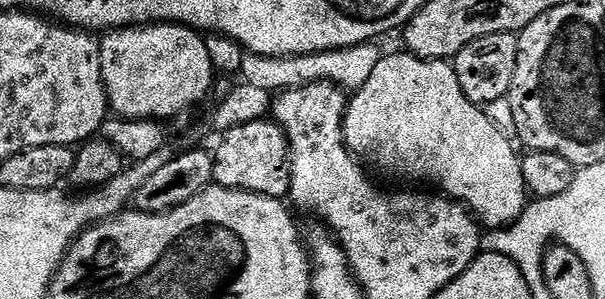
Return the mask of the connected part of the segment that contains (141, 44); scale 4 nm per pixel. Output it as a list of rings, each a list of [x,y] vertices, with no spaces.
[[[146,23],[110,30],[104,38],[100,40],[101,76],[114,116],[177,119],[208,97],[213,87],[213,55],[192,27],[184,23]]]

